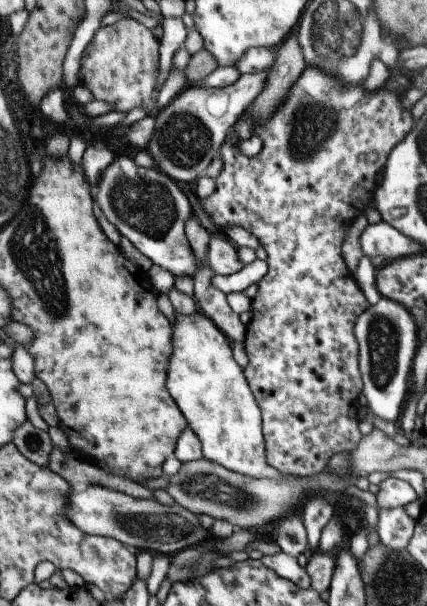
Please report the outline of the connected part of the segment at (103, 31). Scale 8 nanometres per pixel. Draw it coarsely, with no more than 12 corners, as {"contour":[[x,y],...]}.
{"contour":[[100,26],[79,85],[126,114],[156,108],[158,33]]}

